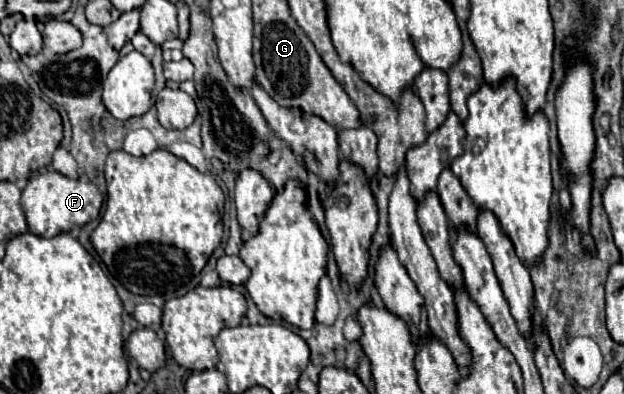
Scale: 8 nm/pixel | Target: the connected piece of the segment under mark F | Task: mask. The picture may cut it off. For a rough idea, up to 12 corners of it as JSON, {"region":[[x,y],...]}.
{"region":[[33,174],[21,194],[29,232],[51,238],[99,216],[85,178]]}

